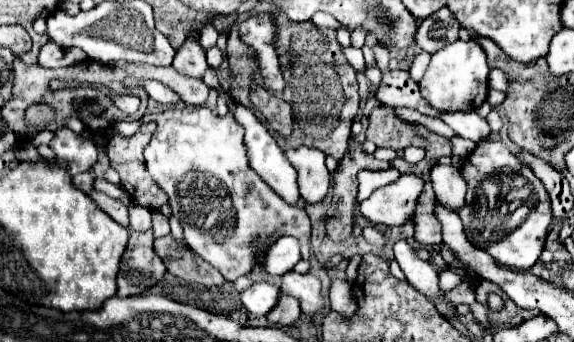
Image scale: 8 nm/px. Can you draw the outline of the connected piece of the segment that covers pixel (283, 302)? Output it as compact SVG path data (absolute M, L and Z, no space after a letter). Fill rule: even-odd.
M280 294L280 302L278 302L278 306L274 306L270 310L268 320L272 324L284 324L284 326L288 326L288 324L294 324L300 318L300 312L302 310L300 310L296 298L292 298L288 294Z

